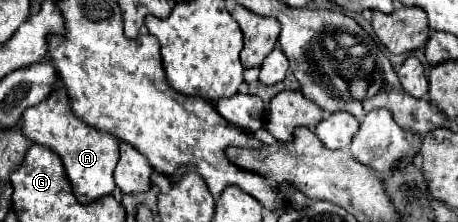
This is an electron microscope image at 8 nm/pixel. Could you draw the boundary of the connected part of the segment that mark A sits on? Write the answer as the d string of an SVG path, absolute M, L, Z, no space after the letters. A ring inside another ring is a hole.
M59 85L45 101L29 107L23 113L23 133L33 143L49 147L61 157L79 203L91 203L103 195L113 193L113 171L119 161L119 141L105 133L97 133L97 129L85 125L79 117L75 117L69 105L67 89L63 85Z

